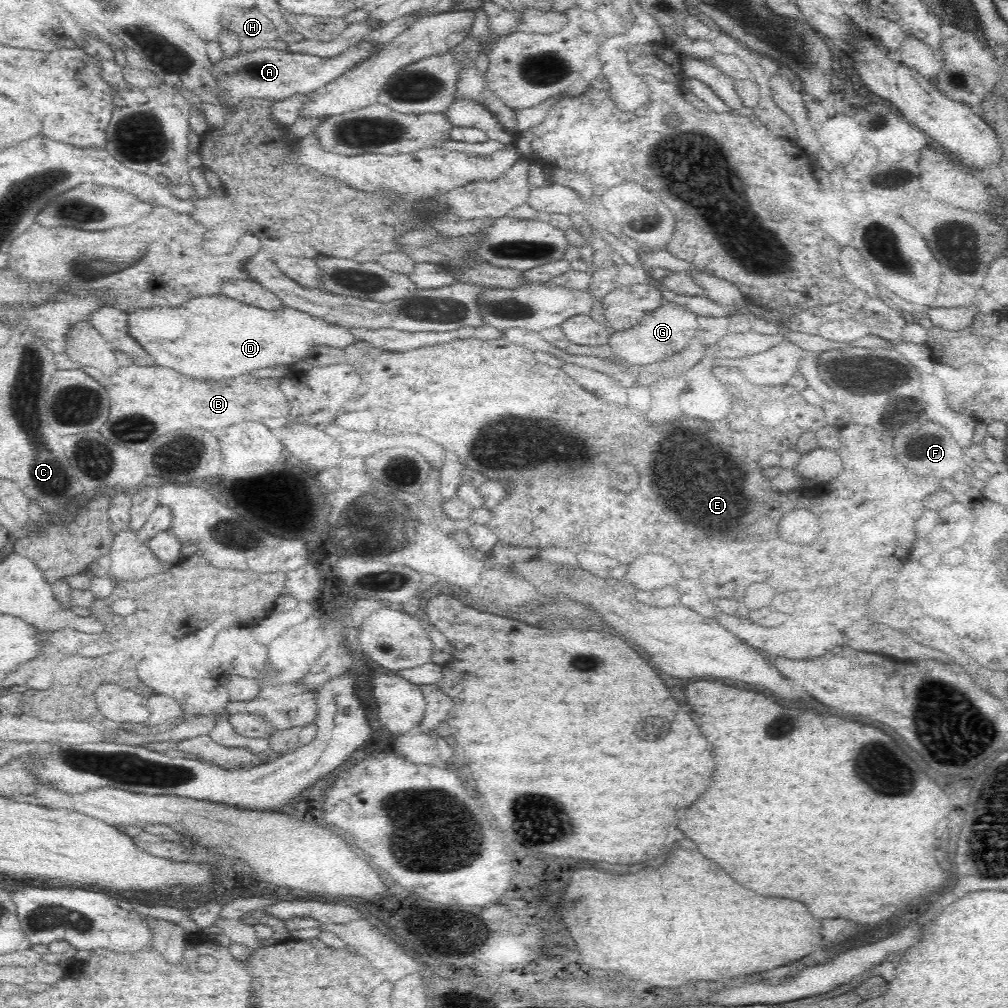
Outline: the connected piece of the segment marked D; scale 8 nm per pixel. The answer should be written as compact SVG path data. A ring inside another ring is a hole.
M222 294L220 295L202 295L188 299L185 304L180 307L140 307L136 311L128 313L128 333L136 339L136 343L142 345L144 350L148 351L148 354L152 356L156 365L160 365L166 368L174 369L188 376L188 378L196 378L196 380L226 380L226 378L236 378L240 374L246 374L246 372L252 373L270 373L279 368L291 368L296 362L306 358L310 349L316 345L328 345L334 348L344 348L349 344L355 343L357 339L355 336L346 329L346 327L330 324L322 318L314 317L312 314L302 312L290 307L284 307L282 310L264 310L256 306L249 306L245 303L233 300Z

